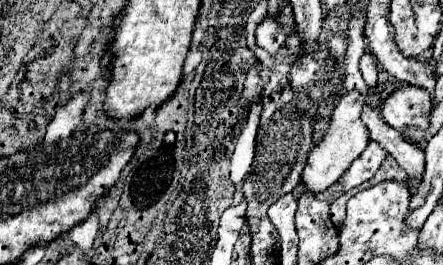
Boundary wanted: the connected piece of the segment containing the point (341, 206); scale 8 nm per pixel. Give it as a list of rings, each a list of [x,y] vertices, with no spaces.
[[[355,189],[345,191],[341,197],[337,197],[337,199],[333,201],[333,205],[331,205],[331,221],[335,223],[335,227],[339,227],[339,223],[343,221],[343,217],[345,217],[345,205],[347,205],[347,201],[351,199],[353,193],[355,193]]]

